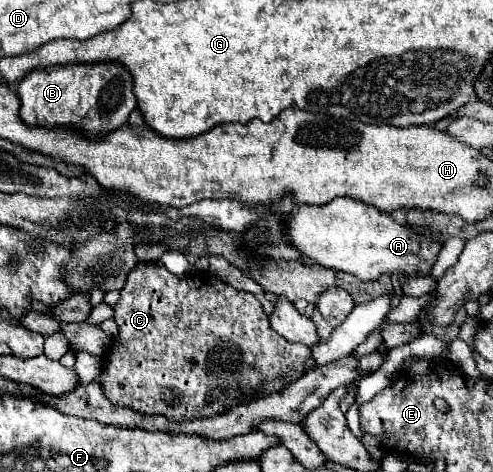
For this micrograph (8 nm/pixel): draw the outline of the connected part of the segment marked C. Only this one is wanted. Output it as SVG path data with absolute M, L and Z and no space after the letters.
M142 262L128 274L120 300L112 308L118 336L106 356L106 374L102 364L100 386L110 402L144 416L166 416L170 422L212 418L226 412L234 398L252 396L264 382L294 382L316 366L310 348L290 344L270 328L270 320L254 294L236 290L210 272L180 278L168 272L162 262Z

